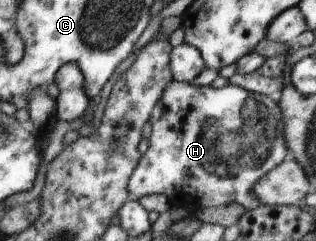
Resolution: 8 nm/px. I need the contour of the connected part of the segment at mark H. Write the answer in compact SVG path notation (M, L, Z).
M173 80L163 92L163 98L150 118L152 132L149 146L131 176L131 198L140 201L147 195L164 194L179 207L193 204L201 208L219 208L226 204L241 204L255 210L261 204L255 195L259 178L281 164L289 150L285 142L285 122L276 98L252 95L243 86L227 85L223 88L197 86Z

